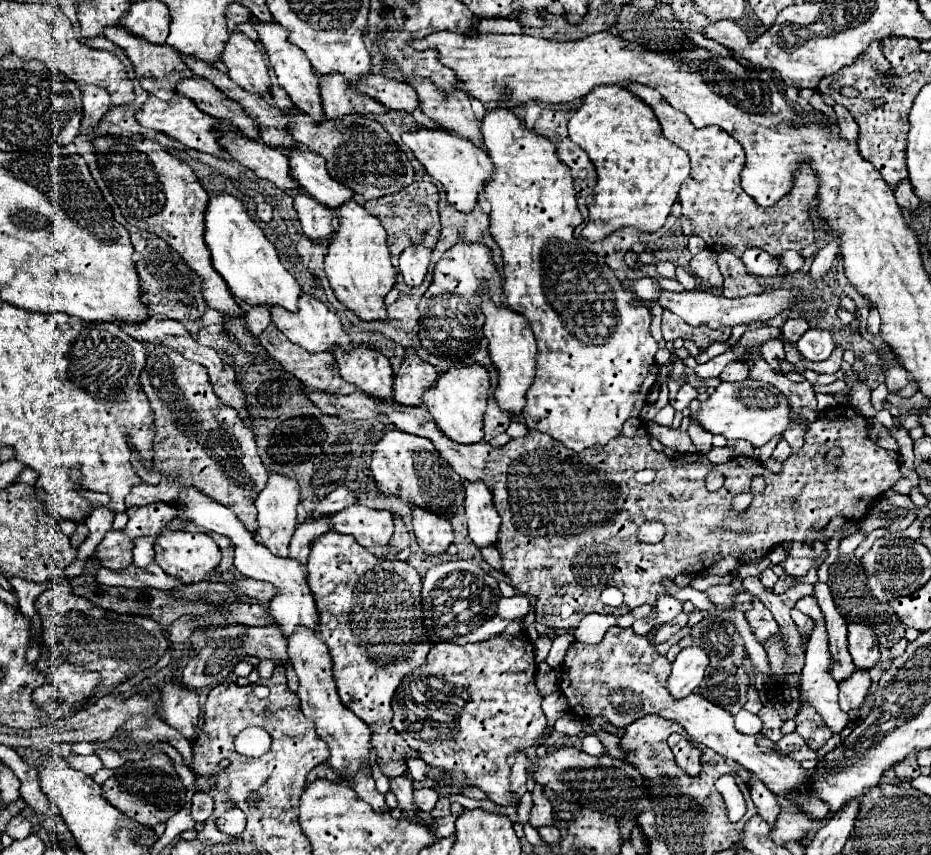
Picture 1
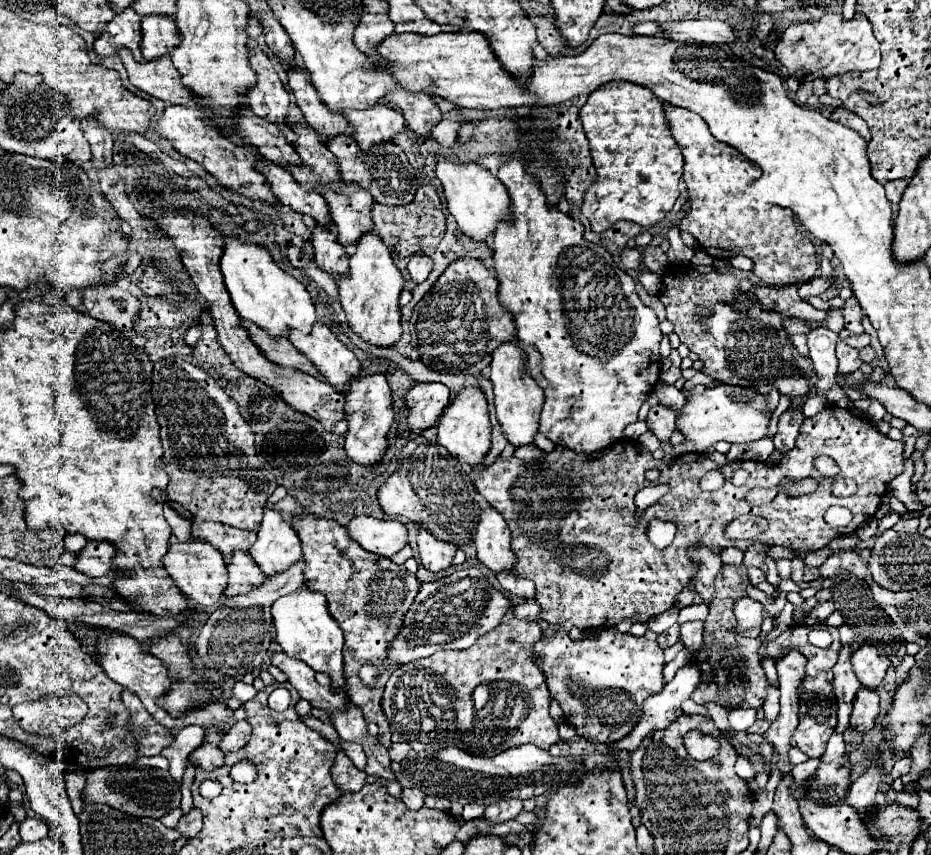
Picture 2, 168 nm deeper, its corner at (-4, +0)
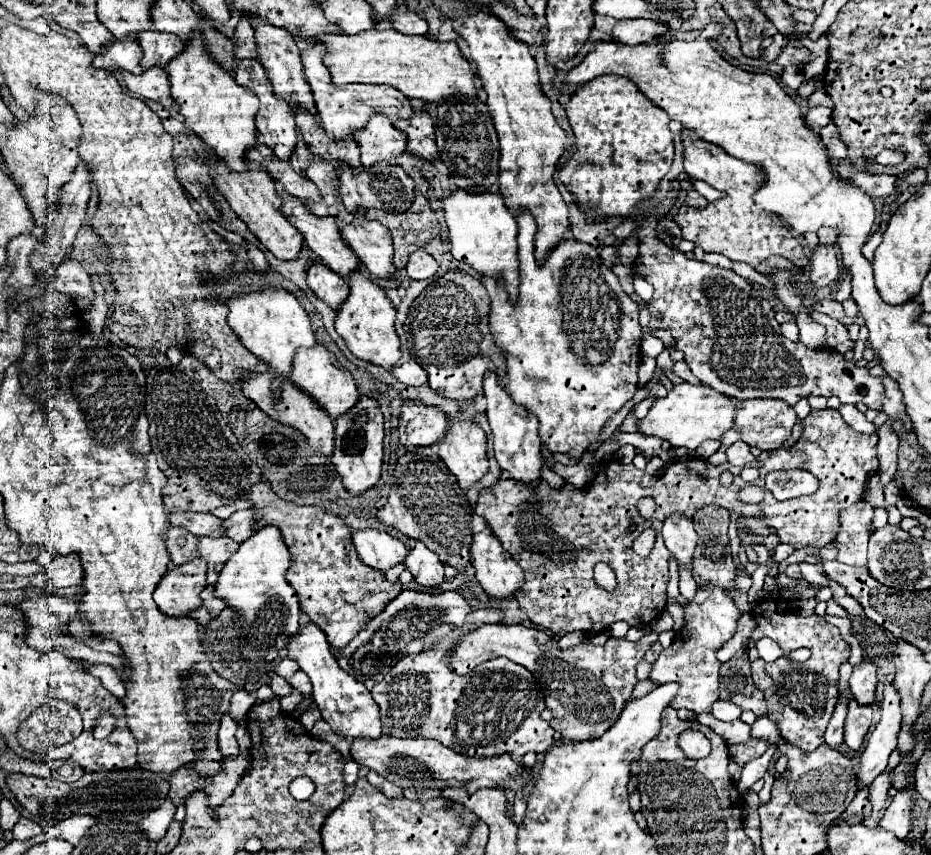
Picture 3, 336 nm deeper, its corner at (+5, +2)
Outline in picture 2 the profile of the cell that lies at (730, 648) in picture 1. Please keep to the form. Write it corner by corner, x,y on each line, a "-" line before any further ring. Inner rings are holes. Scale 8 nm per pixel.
724,566
722,576
716,578
716,594
710,604
710,614
704,620
704,648
708,650
708,662
714,666
718,692
714,702
724,706
726,710
734,708
762,708
766,698
766,674
760,664
758,648
760,640
746,638
736,632
736,618
734,618
734,602
742,596
746,596
746,584
748,574
746,568
734,568

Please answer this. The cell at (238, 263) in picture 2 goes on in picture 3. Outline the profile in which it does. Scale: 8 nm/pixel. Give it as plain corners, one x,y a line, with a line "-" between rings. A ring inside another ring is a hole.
263,290
263,292
247,292
237,298
227,300
229,316
227,322
239,342
255,354
259,360
267,362
273,368
275,380
271,384
273,396
281,398
281,386
289,378
293,356
297,348
315,346
315,336
311,330
311,322
307,312
299,306
297,298
285,290

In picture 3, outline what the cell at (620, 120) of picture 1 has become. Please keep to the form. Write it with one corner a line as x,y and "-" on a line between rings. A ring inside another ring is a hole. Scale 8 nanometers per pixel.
609,74
597,76
591,82
579,86
579,90
565,104
565,112
575,136
572,161
577,161
577,170
571,176
569,192
575,196
577,206
593,220
607,216
629,216
635,206
655,192
659,180
671,168
673,136
669,130
669,116
665,110
653,106
653,102
649,102
631,80

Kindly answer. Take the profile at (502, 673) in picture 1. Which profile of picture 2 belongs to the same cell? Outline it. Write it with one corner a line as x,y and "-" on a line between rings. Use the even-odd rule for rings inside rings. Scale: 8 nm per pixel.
510,610
502,624
480,636
472,648
462,652
440,650
428,658
400,666
390,676
382,696
382,708
390,722
392,742
406,742
414,752
438,752
442,748
456,746
474,756
496,756
508,747
528,743
549,750
560,736
558,724
548,714
550,692
542,666
538,664
540,658
534,654
534,644
540,636
542,630
536,622
518,620

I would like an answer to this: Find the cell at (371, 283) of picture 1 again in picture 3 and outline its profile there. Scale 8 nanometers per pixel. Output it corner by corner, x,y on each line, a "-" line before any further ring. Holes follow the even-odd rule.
353,272
351,276
351,292
335,320
337,334
345,340
351,354
359,360
377,364
385,370
393,370
397,360
401,358
399,336
395,332
395,308
387,300
385,290
377,284
371,284
363,272

